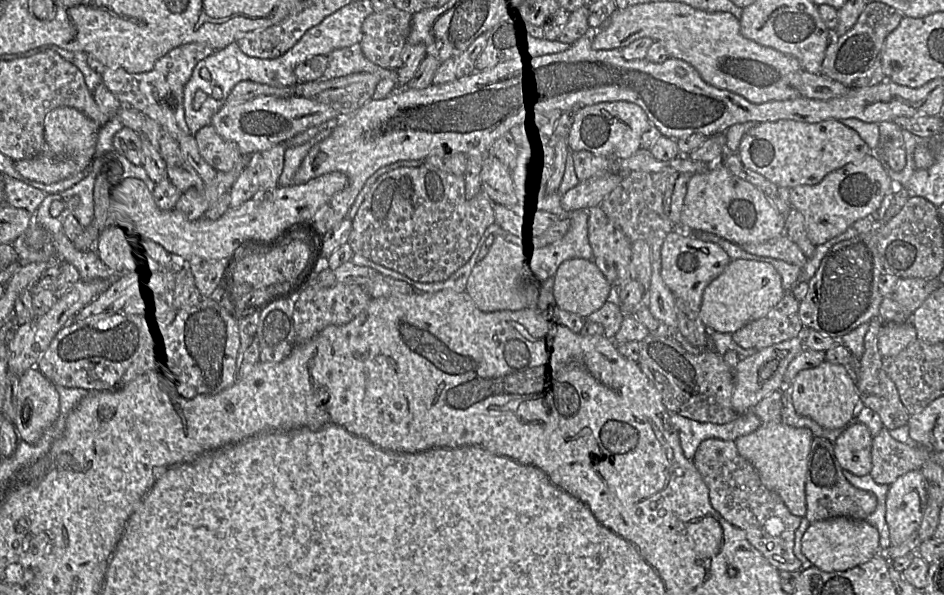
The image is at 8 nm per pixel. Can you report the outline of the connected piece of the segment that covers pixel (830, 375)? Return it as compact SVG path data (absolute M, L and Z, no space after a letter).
M824 361L801 371L791 382L792 402L796 412L807 416L824 428L834 429L848 424L857 414L860 403L853 373L845 366Z

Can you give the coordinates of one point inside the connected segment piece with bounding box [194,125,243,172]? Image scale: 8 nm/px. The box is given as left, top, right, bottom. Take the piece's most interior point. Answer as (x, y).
(222, 155)

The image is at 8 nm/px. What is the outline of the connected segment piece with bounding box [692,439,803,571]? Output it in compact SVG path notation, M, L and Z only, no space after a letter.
M707 439L699 444L692 461L709 489L712 507L726 521L742 529L751 545L759 550L772 566L779 571L800 571L803 568L794 554L795 533L803 518L793 515L781 497L763 485L756 468L739 454L735 441Z

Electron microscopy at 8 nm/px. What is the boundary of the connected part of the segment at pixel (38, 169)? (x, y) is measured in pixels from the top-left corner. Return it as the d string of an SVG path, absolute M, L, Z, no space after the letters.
M55 108L44 119L43 150L33 158L14 161L14 167L23 177L44 184L83 172L96 157L98 128L94 121L75 108Z

